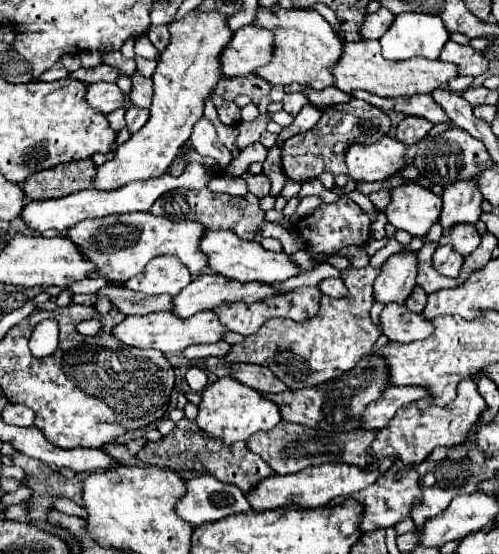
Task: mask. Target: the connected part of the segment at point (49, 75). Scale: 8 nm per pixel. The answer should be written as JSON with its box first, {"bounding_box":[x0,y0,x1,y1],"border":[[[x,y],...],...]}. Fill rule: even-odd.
{"bounding_box":[40,62,68,82],"border":[[[56,62],[52,68],[46,70],[42,76],[40,76],[40,80],[44,80],[44,82],[54,82],[54,80],[62,80],[62,78],[66,78],[68,76],[68,70],[64,68],[64,66],[60,66],[60,62]]]}

